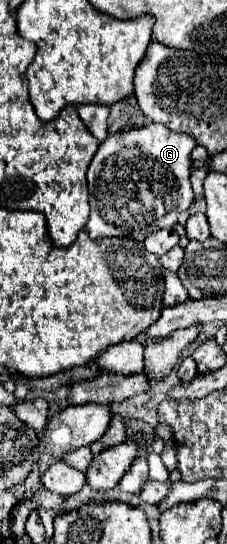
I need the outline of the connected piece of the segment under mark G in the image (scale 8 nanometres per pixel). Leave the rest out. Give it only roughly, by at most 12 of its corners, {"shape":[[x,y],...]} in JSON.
{"shape":[[108,135],[88,167],[88,235],[172,229],[196,139]]}

